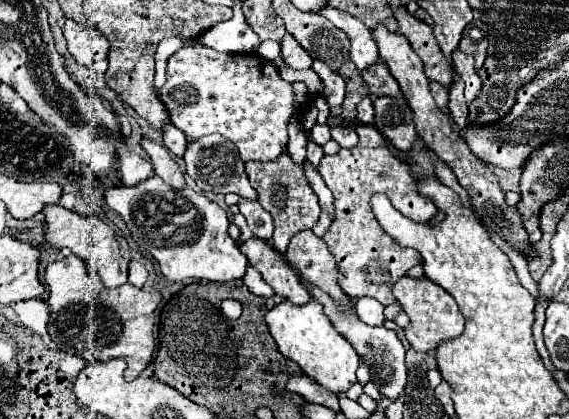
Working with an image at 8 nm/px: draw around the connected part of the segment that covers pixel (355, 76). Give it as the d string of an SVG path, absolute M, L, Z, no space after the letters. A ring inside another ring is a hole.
M346 62L340 68L340 76L346 80L346 98L344 98L344 104L342 104L342 108L344 108L342 118L346 122L352 122L352 120L356 120L358 102L366 96L364 80L362 80L362 74L356 70L356 66L352 62Z

